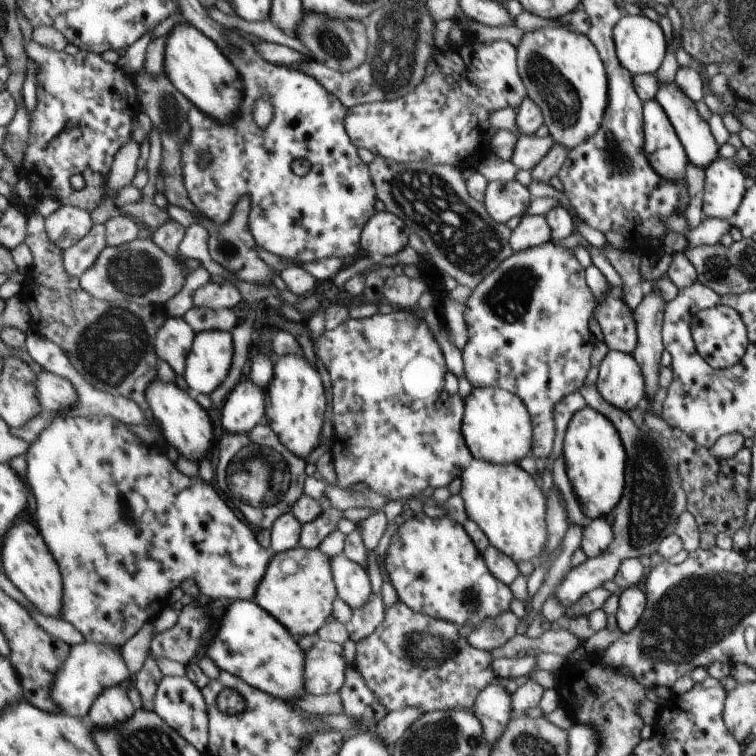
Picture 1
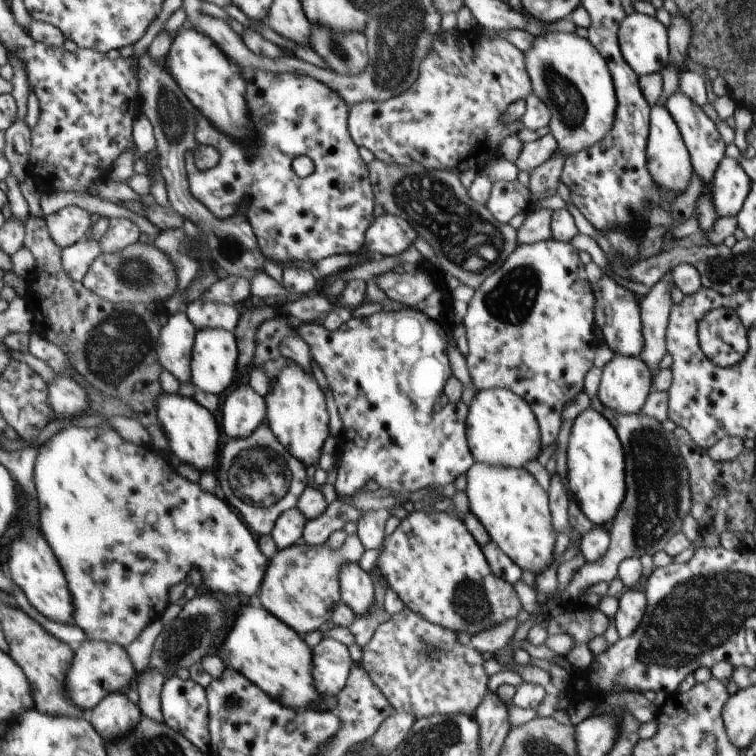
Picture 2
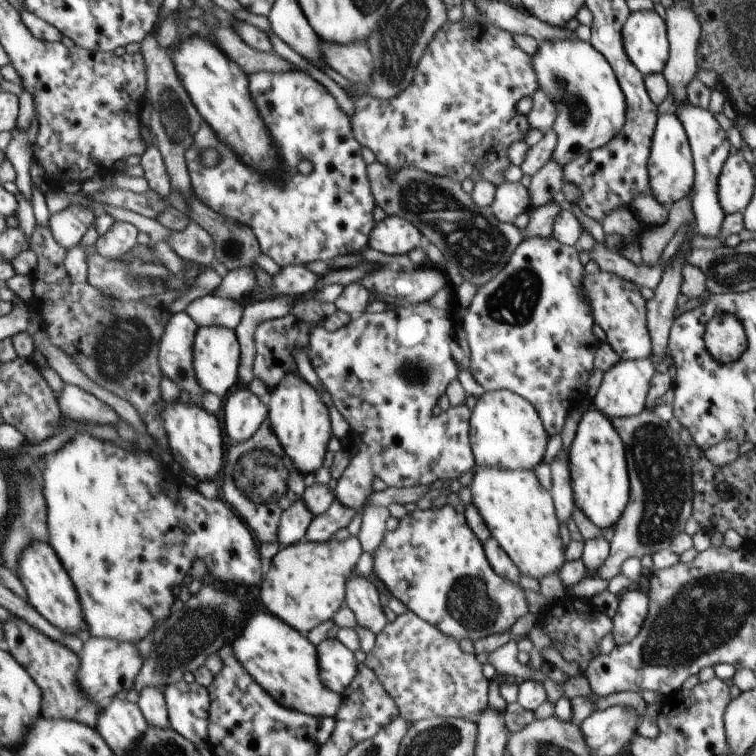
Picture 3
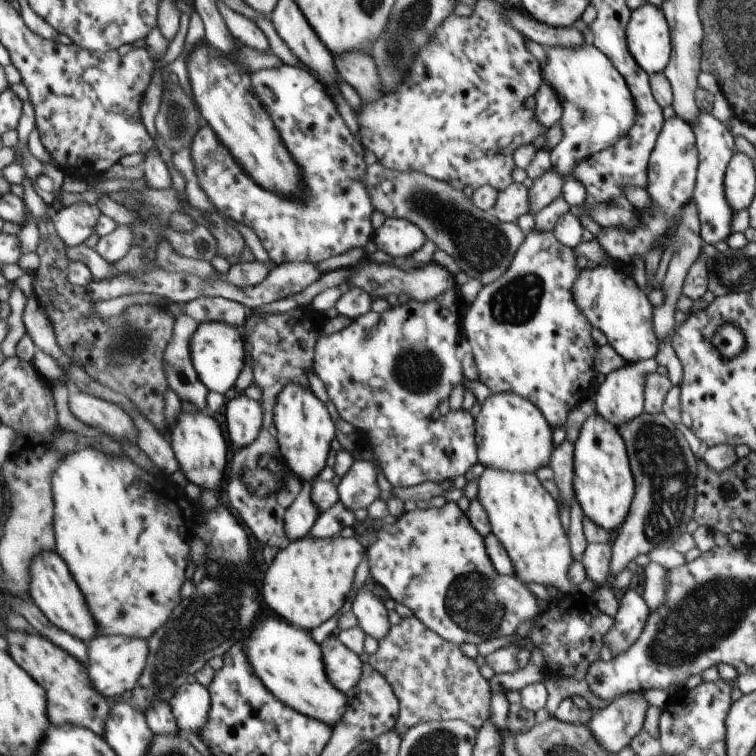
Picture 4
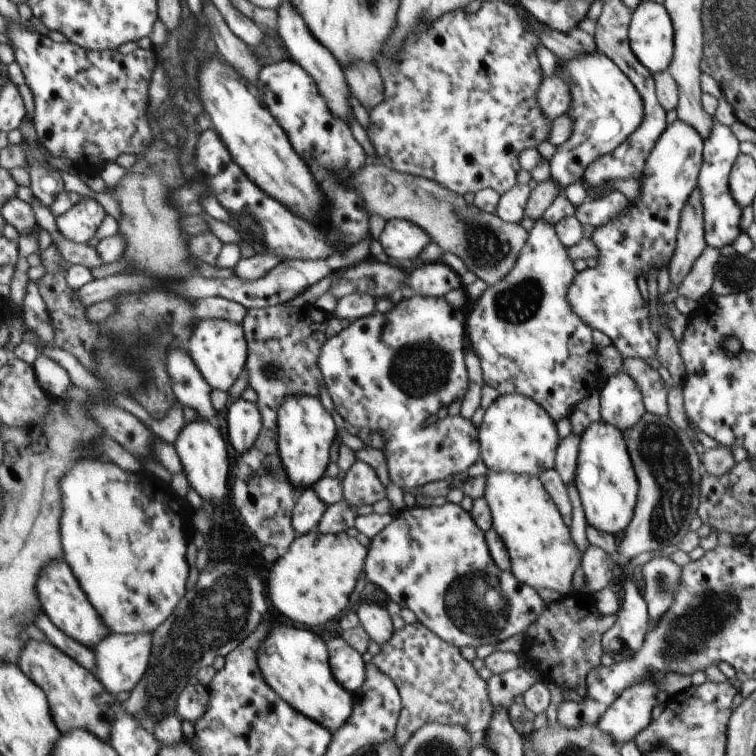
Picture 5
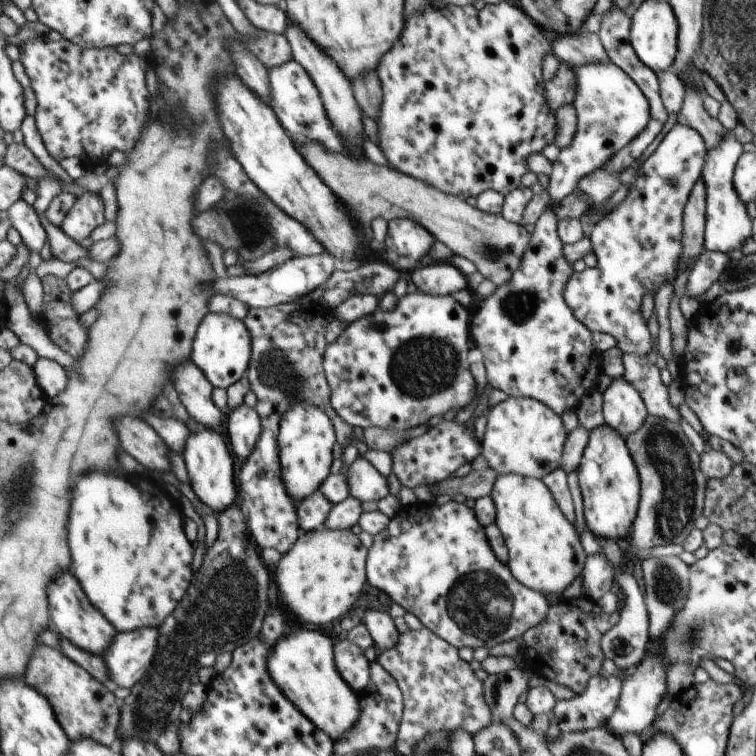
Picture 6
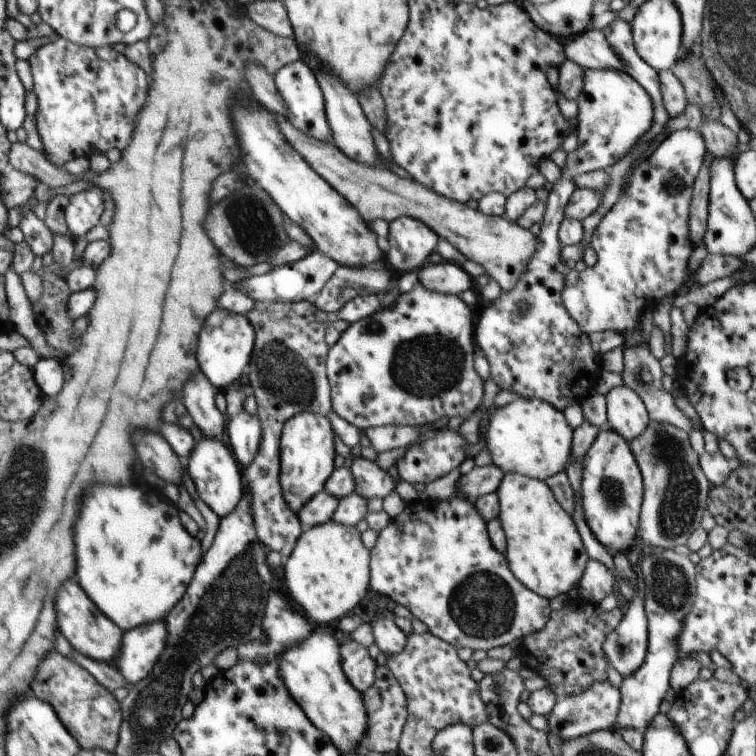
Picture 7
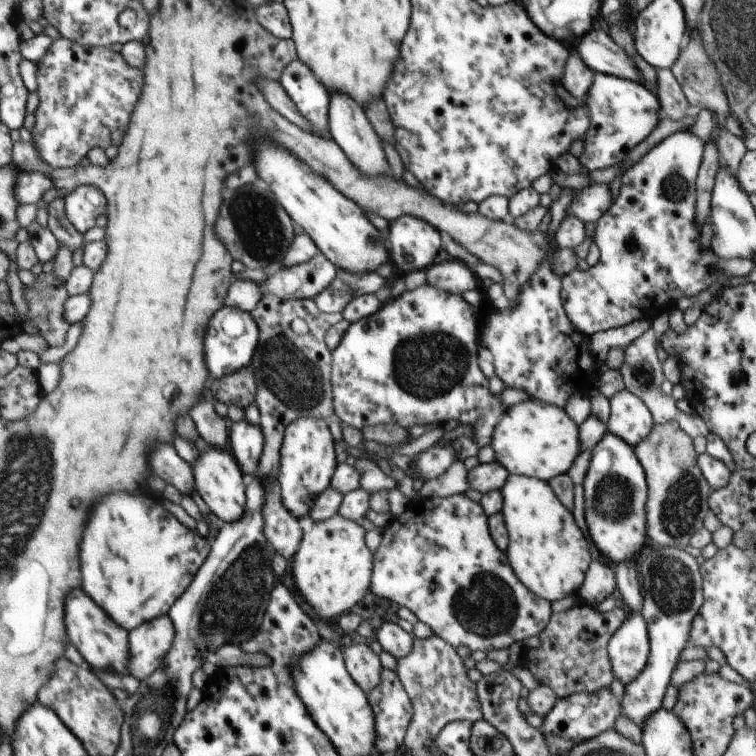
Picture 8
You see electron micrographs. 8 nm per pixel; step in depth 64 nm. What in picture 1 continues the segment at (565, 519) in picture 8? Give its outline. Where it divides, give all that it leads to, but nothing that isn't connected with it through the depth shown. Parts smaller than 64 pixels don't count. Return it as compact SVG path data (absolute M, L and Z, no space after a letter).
M473 459L462 472L460 480L462 480L462 491L459 494L464 500L467 518L472 518L480 526L480 530L483 530L488 536L490 545L496 546L500 552L509 556L515 563L531 561L537 566L542 561L542 552L546 550L549 531L546 530L548 522L544 522L544 518L548 518L546 502L534 478L517 464L494 464L485 460Z

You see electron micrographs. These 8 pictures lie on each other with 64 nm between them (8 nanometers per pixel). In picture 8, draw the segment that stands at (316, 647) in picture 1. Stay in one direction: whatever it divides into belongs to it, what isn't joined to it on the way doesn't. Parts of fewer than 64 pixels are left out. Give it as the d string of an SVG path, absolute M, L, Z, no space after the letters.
M352 644L343 647L346 670L353 676L354 682L366 693L381 685L380 656L370 652L366 644Z

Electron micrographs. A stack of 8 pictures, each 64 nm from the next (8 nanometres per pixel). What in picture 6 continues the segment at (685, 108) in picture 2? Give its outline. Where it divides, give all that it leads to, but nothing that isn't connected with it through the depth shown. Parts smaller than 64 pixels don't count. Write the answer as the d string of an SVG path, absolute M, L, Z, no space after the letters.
M728 129L716 148L708 148L708 157L701 172L702 182L706 184L706 224L704 246L710 252L727 253L742 250L744 243L752 238L752 220L746 212L746 204L738 198L734 190L734 169L744 153L743 144L738 142L733 131Z

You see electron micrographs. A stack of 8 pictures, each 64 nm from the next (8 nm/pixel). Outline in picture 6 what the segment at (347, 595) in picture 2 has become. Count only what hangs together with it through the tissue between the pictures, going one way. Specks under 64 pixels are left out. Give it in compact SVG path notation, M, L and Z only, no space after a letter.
M366 610L366 612L359 613L362 617L361 622L366 624L376 647L383 652L390 648L396 648L400 632L396 630L393 618L389 614L378 610Z

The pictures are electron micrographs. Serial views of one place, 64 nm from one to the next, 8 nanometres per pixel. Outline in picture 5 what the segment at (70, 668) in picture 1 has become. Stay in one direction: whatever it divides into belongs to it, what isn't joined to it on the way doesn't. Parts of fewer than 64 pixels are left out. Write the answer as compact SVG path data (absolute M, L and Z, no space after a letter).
M112 633L98 648L95 648L98 656L98 670L95 674L104 682L104 686L117 695L120 692L134 689L143 681L148 674L154 654L155 634L122 634Z

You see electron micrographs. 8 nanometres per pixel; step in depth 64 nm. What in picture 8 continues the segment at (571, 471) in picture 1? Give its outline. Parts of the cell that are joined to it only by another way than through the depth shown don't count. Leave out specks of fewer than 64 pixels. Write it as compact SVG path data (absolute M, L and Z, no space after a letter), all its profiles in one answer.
M606 433L604 438L593 446L592 458L590 458L586 472L584 489L584 518L590 539L606 559L606 564L613 569L626 560L632 560L638 556L636 552L642 548L646 540L646 500L648 500L648 484L642 464L640 464L633 447L612 433Z

